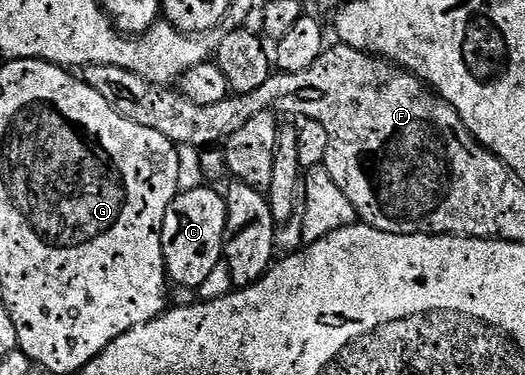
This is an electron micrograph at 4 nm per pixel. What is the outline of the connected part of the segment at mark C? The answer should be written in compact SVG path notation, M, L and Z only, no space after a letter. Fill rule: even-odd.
M203 187L193 189L187 193L179 192L178 196L170 204L170 209L166 213L166 218L162 224L162 250L166 260L166 272L169 280L190 291L196 291L204 279L212 271L212 267L223 264L224 250L226 248L226 198L221 192L217 193L217 188Z

